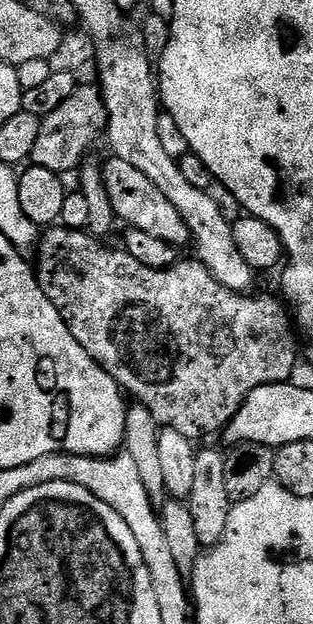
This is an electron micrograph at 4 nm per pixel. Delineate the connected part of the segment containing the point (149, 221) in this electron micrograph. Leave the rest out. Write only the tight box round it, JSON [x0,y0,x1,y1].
[103,157,189,249]

